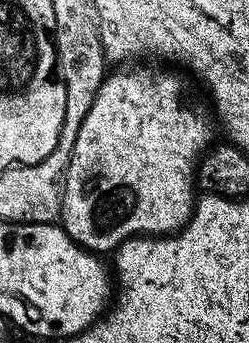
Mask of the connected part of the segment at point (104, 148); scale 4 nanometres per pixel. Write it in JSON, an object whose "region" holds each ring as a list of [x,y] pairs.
{"region":[[[155,65],[132,67],[135,67],[132,71],[108,74],[93,93],[95,100],[77,123],[77,141],[71,150],[63,185],[61,226],[73,242],[96,253],[114,252],[123,240],[132,237],[178,233],[191,220],[197,198],[195,169],[212,142],[206,117],[182,99],[181,76],[158,71]]]}

